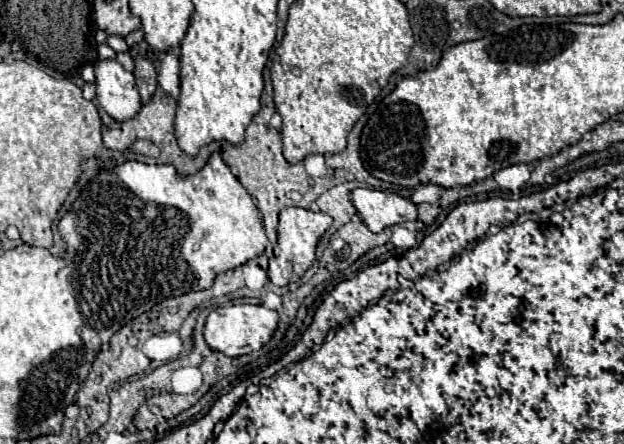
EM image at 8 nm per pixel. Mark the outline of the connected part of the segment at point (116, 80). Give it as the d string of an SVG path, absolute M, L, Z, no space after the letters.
M117 60L97 62L97 102L117 122L133 118L141 110L135 78Z

